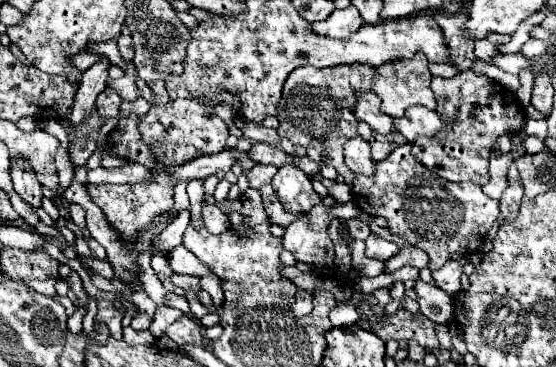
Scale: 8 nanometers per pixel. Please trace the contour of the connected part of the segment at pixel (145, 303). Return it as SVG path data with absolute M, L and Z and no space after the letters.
M133 291L133 295L131 295L131 303L139 309L139 311L143 311L143 313L147 313L149 317L153 317L153 301L149 299L149 295L145 293L145 291Z

